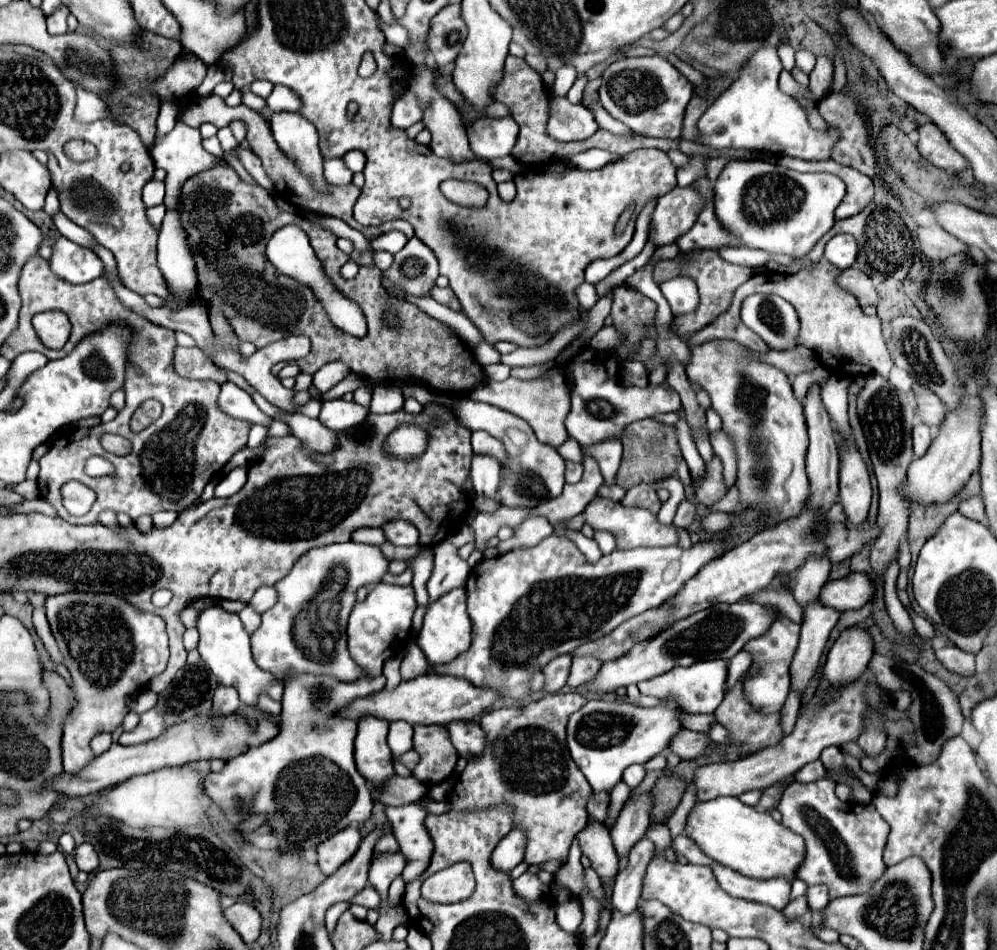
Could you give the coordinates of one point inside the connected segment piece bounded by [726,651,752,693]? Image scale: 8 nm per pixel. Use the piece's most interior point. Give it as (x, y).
(738, 665)

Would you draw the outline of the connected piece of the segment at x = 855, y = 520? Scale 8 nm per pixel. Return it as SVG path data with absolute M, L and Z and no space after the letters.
M842 445L840 459L840 505L844 507L846 521L852 525L860 525L866 521L870 511L870 475L856 445Z

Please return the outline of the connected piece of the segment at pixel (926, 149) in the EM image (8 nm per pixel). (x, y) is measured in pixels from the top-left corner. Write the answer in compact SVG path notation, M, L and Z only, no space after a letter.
M926 123L918 127L918 141L916 149L928 163L940 167L940 169L952 169L952 171L964 171L966 159L948 143L944 133L934 123Z

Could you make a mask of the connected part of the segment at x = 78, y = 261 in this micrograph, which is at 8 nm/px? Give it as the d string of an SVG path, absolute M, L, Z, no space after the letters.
M60 237L52 245L48 263L54 275L68 283L88 283L100 277L104 269L100 257L94 251L84 249L66 237Z

